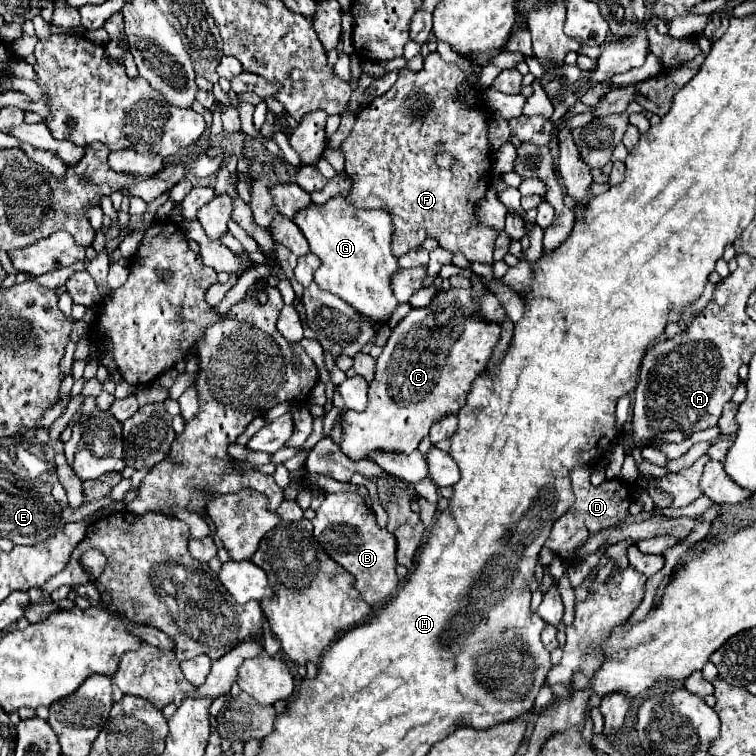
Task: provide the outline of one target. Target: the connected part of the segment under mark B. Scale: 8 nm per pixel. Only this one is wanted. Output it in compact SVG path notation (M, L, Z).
M328 493L322 505L316 509L312 525L314 539L330 555L330 559L334 559L340 567L354 575L354 589L358 591L362 601L378 609L378 605L386 603L394 595L394 591L398 589L394 537L386 529L378 529L374 513L366 509L360 495Z

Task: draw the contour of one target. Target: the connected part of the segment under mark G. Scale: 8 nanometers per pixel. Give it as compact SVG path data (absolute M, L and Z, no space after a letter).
M336 195L322 205L310 203L306 209L298 211L292 221L306 237L310 253L314 253L322 261L320 269L314 273L314 281L322 289L350 303L368 319L386 323L392 311L398 307L398 301L394 299L390 287L390 275L394 275L394 271L400 271L398 261L390 251L390 213L358 209L350 205L344 195Z

